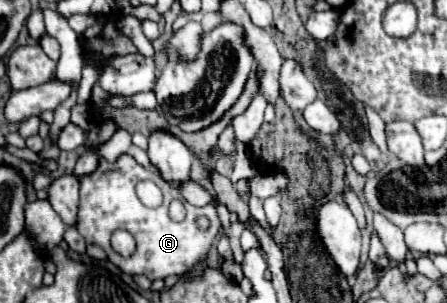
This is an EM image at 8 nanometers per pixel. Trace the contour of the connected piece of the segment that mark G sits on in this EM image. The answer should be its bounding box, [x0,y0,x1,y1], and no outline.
[76,155,220,281]

